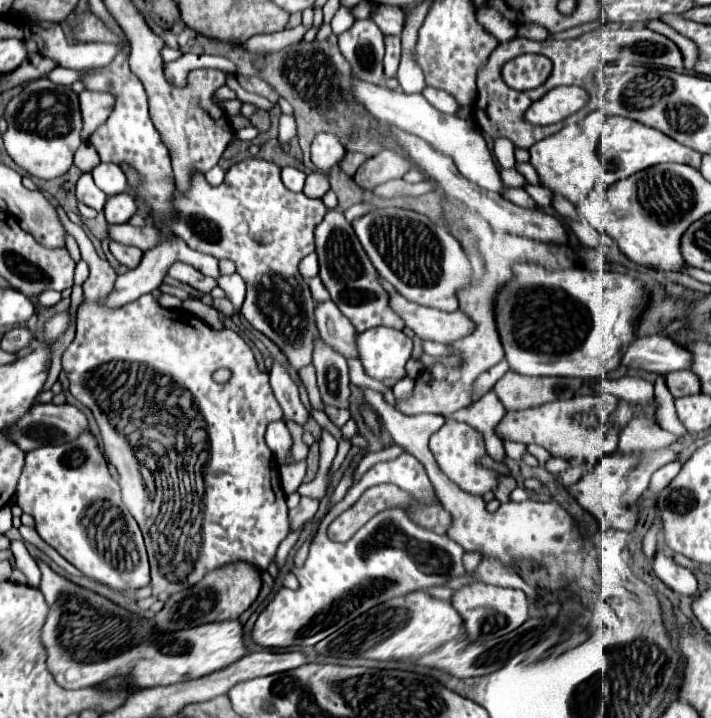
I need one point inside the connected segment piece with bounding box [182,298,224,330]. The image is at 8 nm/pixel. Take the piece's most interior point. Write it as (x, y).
(210, 315)

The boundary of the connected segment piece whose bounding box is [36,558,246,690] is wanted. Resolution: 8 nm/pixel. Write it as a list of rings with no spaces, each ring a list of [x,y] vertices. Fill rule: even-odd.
[[[36,558],[42,582],[40,590],[48,604],[46,624],[40,640],[46,648],[46,666],[62,688],[88,688],[114,676],[126,676],[142,688],[168,686],[200,678],[232,664],[234,654],[246,654],[242,624],[238,620],[208,622],[196,628],[158,634],[148,618],[142,618],[112,600],[56,574],[44,560]]]

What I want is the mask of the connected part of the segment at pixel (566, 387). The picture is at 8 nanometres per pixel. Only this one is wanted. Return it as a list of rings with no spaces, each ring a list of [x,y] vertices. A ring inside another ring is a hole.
[[[508,370],[492,390],[508,412],[518,412],[554,400],[568,400],[580,386],[582,380],[578,378],[532,378]]]

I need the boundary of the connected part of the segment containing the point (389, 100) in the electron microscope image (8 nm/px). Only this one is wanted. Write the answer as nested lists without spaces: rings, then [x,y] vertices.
[[[354,80],[354,96],[378,120],[394,124],[394,126],[402,128],[404,132],[426,140],[434,150],[452,158],[458,172],[466,180],[478,184],[484,190],[496,192],[496,194],[504,192],[506,186],[500,180],[500,172],[498,172],[496,162],[494,162],[494,158],[492,158],[492,154],[486,146],[482,130],[480,130],[478,124],[474,124],[474,120],[458,120],[456,116],[442,114],[436,108],[432,108],[422,94],[406,94],[406,92],[400,92],[400,90],[390,90],[386,86],[376,86],[376,84],[370,84],[370,82],[360,82],[360,80]]]

